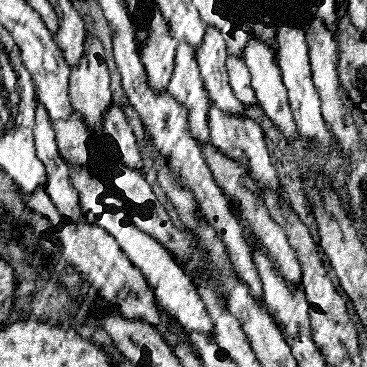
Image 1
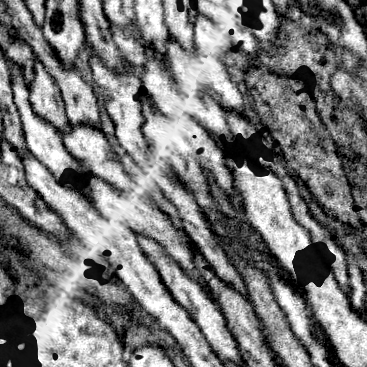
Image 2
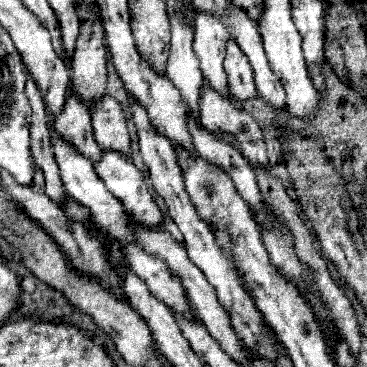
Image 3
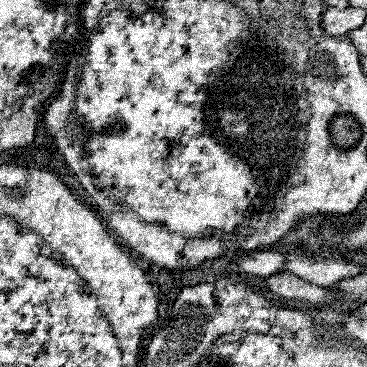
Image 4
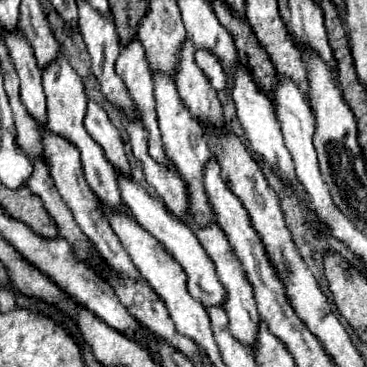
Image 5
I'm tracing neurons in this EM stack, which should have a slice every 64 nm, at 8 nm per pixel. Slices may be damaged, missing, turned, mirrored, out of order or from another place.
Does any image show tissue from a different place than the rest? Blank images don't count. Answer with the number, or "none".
4

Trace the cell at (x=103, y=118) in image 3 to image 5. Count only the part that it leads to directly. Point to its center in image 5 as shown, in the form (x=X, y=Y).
(x=96, y=122)

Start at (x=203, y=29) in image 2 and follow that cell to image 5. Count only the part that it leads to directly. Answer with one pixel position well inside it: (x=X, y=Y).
(x=206, y=60)

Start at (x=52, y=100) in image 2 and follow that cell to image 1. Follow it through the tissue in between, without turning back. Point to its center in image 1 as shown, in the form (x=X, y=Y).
(x=74, y=137)

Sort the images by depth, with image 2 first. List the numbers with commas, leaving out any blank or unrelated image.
2, 3, 1, 5

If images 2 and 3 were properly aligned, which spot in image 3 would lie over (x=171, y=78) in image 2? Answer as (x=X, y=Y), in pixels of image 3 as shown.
(x=195, y=98)

